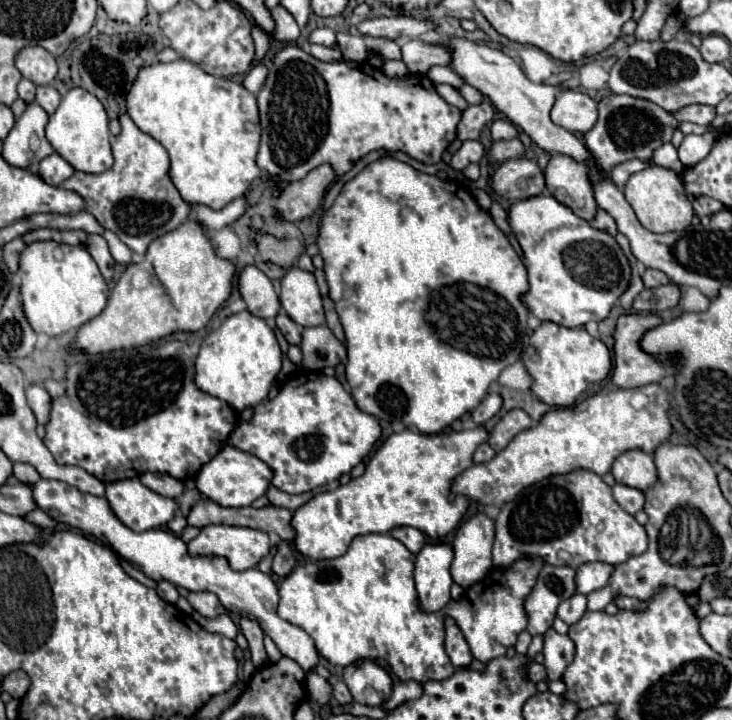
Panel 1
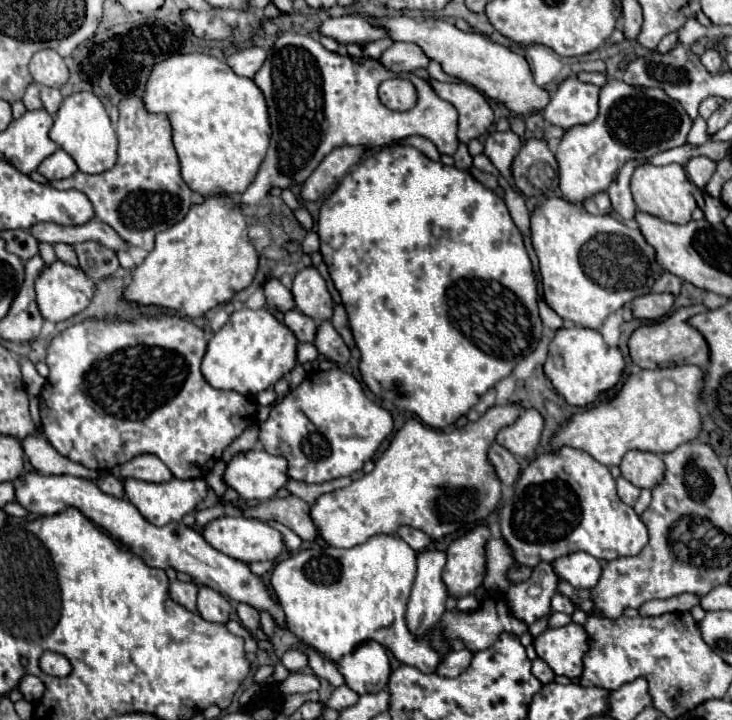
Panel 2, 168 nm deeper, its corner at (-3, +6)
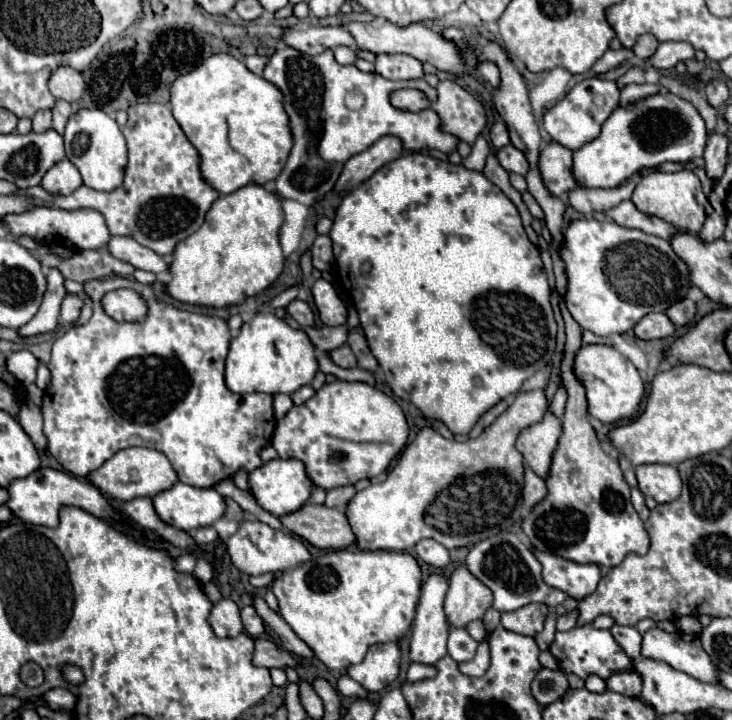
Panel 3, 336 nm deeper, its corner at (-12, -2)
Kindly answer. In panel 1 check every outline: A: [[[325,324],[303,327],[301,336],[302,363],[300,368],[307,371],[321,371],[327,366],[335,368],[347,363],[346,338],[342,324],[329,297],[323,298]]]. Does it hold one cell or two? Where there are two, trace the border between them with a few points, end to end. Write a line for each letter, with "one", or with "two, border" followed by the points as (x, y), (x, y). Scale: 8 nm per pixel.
A: two, border (325, 324), (331, 333), (344, 345)

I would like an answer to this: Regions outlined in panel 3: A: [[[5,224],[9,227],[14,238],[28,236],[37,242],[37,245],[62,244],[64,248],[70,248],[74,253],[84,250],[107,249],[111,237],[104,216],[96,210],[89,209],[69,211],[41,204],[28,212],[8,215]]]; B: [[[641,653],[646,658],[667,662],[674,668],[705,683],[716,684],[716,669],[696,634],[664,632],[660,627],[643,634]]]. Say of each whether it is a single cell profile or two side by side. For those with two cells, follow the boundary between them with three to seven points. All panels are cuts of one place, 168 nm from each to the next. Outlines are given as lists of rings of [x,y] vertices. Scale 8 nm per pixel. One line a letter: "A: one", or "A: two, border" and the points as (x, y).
A: one
B: one

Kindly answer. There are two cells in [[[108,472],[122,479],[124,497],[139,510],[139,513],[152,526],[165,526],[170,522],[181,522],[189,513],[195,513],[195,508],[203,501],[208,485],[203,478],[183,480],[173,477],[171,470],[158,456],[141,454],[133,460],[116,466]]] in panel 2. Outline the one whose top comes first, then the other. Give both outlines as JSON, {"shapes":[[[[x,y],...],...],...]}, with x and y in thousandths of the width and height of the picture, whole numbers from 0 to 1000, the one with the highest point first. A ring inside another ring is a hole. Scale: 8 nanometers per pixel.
{"shapes":[[[[210,631],[184,633],[178,642],[158,647],[158,650],[153,650],[148,656],[154,657],[157,663],[164,665],[179,663],[214,672],[231,669],[238,664],[231,649]]],[[[167,664],[169,690],[190,708],[190,713],[208,731],[225,731],[232,725],[247,725],[258,713],[266,713],[266,706],[277,696],[284,681],[284,674],[277,664],[262,664],[250,667],[235,664],[231,669],[214,672],[210,669],[197,669],[187,664]]]]}

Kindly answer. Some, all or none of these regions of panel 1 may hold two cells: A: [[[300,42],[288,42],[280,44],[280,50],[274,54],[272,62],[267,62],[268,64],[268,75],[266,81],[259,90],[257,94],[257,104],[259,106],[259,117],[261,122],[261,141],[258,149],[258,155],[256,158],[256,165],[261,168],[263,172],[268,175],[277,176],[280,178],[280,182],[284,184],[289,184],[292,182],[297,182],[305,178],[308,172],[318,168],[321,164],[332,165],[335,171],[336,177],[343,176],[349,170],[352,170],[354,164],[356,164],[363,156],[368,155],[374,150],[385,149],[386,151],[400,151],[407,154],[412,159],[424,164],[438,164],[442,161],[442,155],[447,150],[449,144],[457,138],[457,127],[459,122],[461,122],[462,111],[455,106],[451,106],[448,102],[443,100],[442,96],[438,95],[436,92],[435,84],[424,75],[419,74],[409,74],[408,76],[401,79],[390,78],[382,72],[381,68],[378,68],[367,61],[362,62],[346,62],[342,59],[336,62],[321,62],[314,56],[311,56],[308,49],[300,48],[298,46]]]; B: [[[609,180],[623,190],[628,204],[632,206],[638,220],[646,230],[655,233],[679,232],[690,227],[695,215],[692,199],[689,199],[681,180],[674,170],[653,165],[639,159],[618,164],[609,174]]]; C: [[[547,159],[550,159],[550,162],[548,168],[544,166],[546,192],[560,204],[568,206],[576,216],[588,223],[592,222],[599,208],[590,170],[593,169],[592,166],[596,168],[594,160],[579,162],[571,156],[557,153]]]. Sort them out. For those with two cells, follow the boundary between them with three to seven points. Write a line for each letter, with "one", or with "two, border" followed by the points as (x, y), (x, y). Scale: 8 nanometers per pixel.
A: one
B: two, border (651, 163), (649, 166), (635, 171), (629, 177), (623, 189)
C: one

